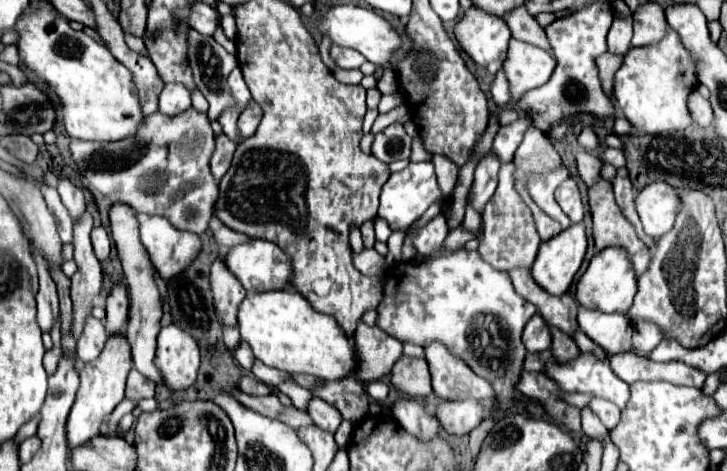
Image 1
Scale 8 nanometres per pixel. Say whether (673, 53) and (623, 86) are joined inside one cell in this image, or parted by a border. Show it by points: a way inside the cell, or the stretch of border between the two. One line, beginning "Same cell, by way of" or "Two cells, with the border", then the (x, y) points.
Same cell, by way of (659, 88)

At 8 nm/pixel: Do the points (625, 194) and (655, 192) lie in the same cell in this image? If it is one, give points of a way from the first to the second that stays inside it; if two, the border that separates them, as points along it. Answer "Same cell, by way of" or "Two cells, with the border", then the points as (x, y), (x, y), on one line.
Two cells, with the border (637, 192), (636, 209), (641, 224), (643, 225), (644, 233), (646, 233), (647, 236), (653, 237), (655, 240)

